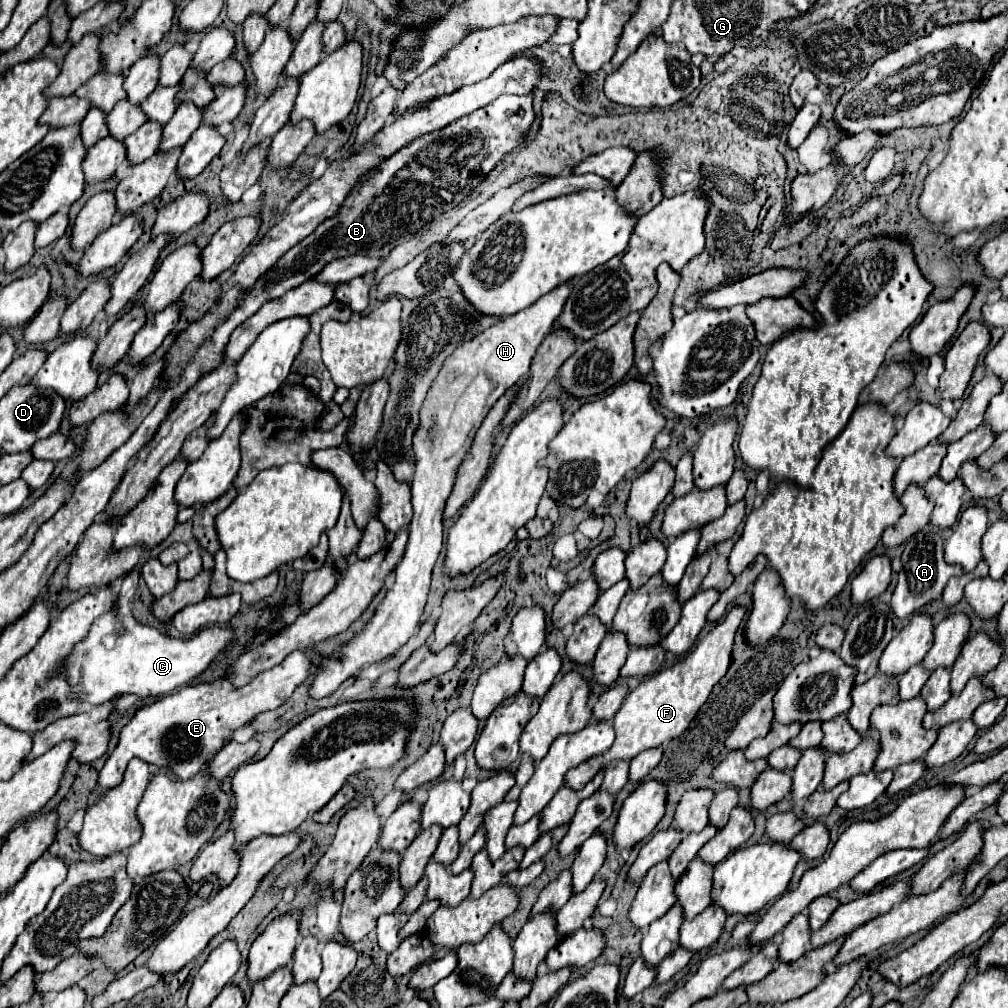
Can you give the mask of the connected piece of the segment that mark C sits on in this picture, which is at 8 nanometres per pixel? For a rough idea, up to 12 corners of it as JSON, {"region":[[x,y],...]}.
{"region":[[140,569],[118,617],[98,617],[68,657],[80,701],[168,695],[226,647],[234,627],[188,639],[130,615]]}

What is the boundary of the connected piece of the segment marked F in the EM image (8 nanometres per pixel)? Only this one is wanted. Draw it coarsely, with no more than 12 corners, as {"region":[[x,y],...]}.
{"region":[[746,609],[674,667],[644,679],[614,717],[608,753],[570,769],[578,791],[612,761],[684,733],[726,675]]}

